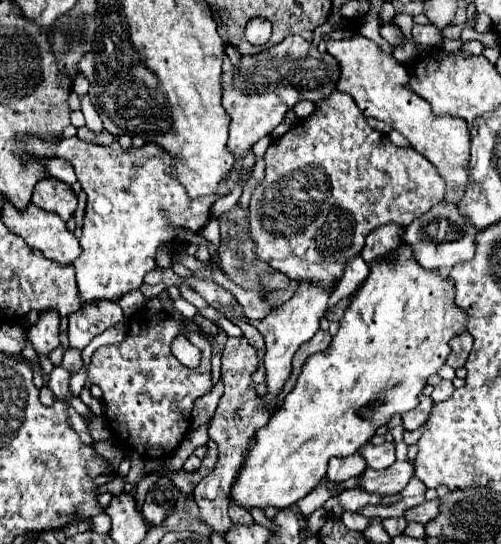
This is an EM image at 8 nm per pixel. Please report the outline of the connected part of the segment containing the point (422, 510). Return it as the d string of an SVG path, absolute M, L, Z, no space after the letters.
M435 499L435 501L425 501L425 503L417 505L417 507L407 509L407 513L405 513L403 517L405 517L407 521L415 521L415 523L425 525L425 523L429 523L431 519L435 519L437 513L439 513L439 501Z

